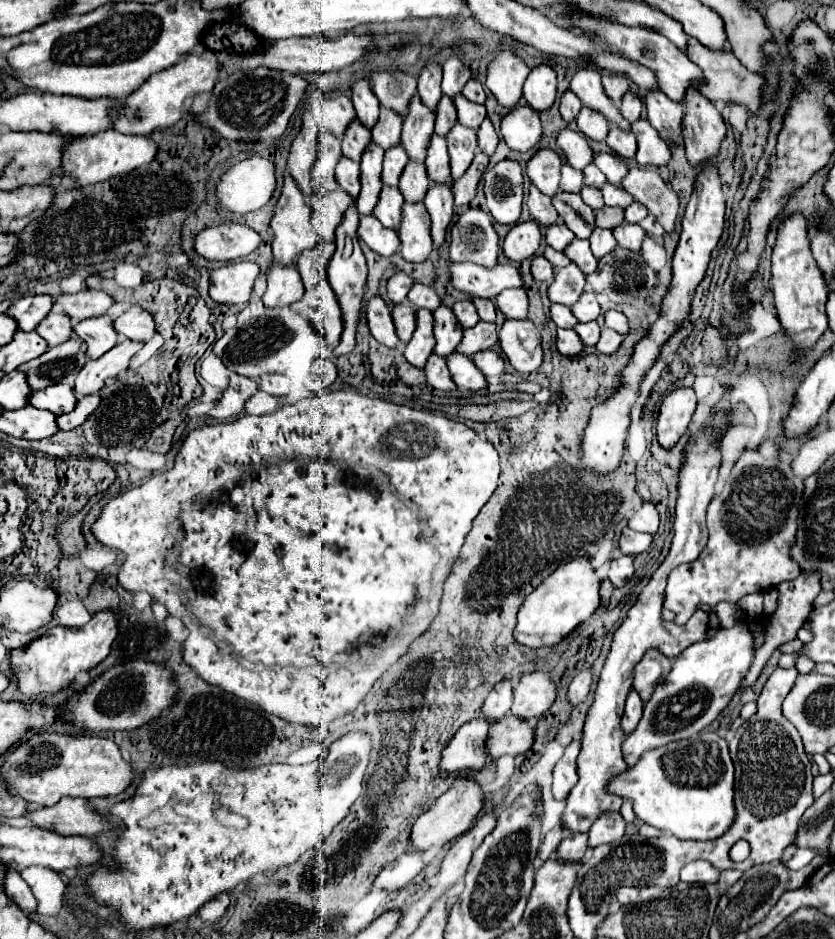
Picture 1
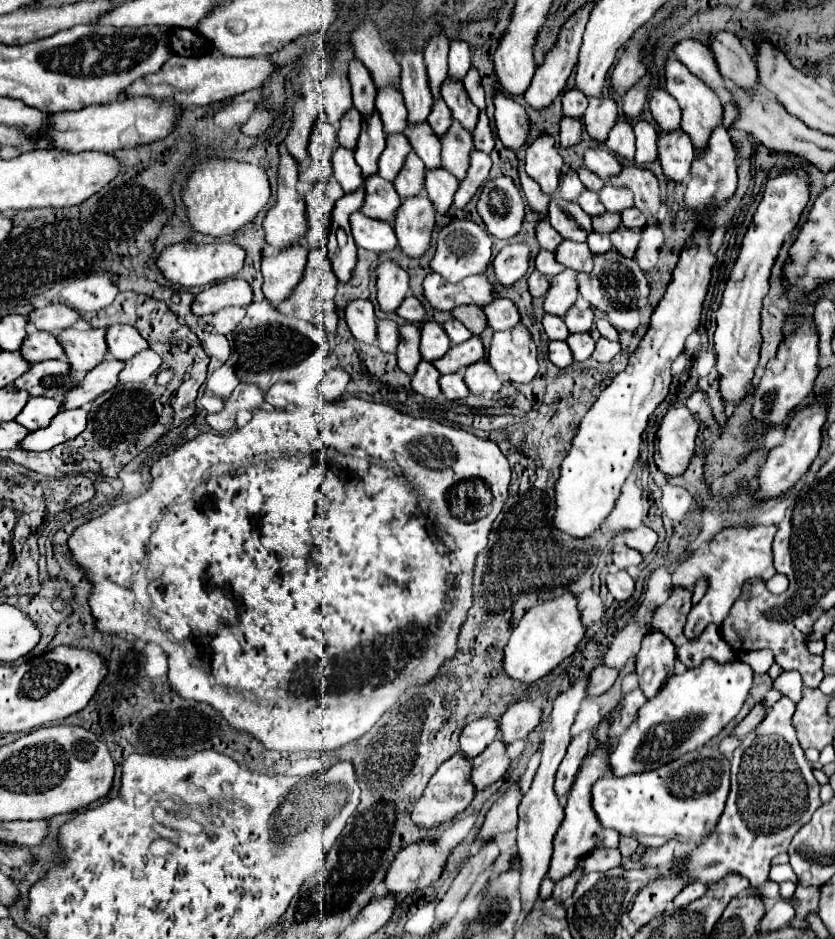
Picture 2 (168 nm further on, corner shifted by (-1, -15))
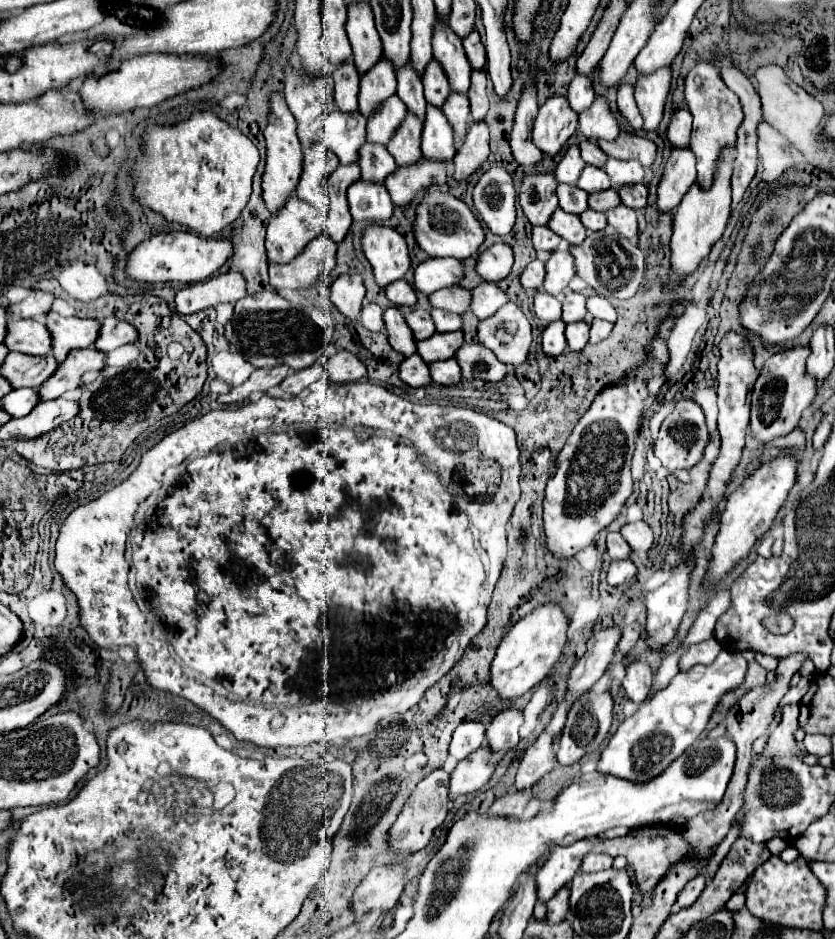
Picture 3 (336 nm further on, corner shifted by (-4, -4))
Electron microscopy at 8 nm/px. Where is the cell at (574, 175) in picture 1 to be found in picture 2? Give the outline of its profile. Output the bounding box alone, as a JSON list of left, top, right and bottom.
[559,170,585,202]

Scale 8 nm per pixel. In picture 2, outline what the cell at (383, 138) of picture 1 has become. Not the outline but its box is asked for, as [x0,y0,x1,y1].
[377,86,407,134]

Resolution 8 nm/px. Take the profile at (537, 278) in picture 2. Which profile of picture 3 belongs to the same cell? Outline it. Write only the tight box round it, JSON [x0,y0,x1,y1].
[520,259,544,289]

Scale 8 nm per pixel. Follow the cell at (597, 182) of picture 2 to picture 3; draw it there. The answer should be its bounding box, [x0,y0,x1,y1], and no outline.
[580,141,606,169]

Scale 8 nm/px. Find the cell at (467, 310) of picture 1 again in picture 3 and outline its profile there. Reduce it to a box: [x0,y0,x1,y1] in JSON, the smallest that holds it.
[432,309,462,333]

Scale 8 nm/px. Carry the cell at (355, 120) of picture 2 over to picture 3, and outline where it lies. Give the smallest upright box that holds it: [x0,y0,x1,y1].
[332,63,360,113]

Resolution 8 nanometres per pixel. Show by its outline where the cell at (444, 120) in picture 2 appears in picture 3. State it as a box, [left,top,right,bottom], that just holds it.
[422,61,450,107]

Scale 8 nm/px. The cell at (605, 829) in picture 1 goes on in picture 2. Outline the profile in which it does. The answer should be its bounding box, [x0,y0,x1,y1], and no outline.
[583,848,621,874]

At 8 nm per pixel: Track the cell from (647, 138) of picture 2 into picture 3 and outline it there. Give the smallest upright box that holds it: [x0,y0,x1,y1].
[636,67,670,131]

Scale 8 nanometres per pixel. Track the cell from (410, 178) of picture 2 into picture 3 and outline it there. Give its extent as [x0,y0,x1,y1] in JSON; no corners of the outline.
[388,113,422,165]

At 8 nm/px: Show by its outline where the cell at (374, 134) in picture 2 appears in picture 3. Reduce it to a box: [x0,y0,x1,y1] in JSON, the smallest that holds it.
[360,59,396,119]

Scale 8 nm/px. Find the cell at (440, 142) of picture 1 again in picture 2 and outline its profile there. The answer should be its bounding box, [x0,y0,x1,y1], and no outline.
[405,122,441,168]

